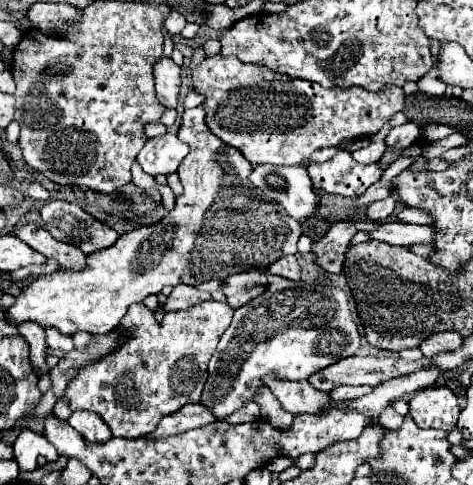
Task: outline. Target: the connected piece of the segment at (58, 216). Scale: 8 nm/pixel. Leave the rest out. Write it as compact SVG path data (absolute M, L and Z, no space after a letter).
M62 199L42 205L40 227L50 231L54 239L80 247L86 255L110 247L118 239L114 229L82 211L80 205Z

